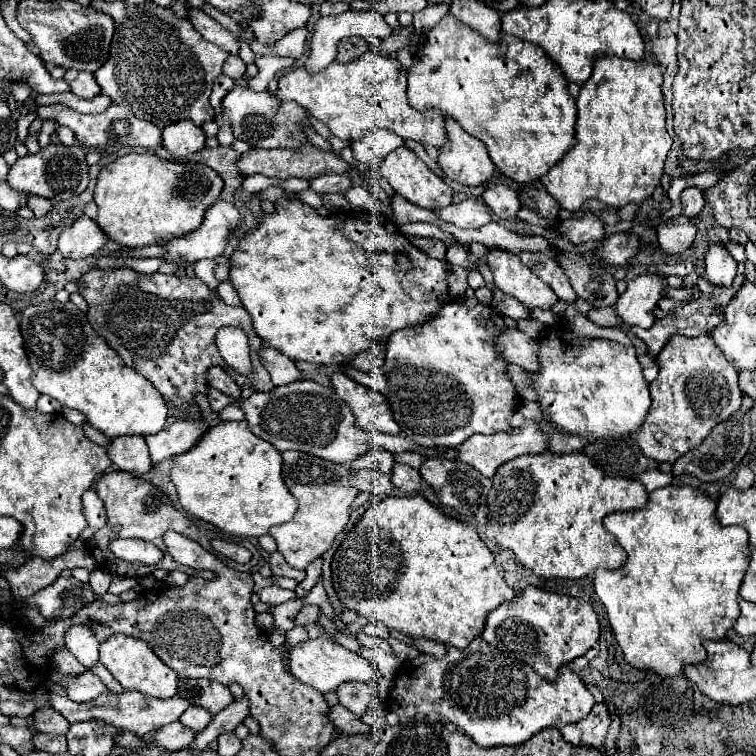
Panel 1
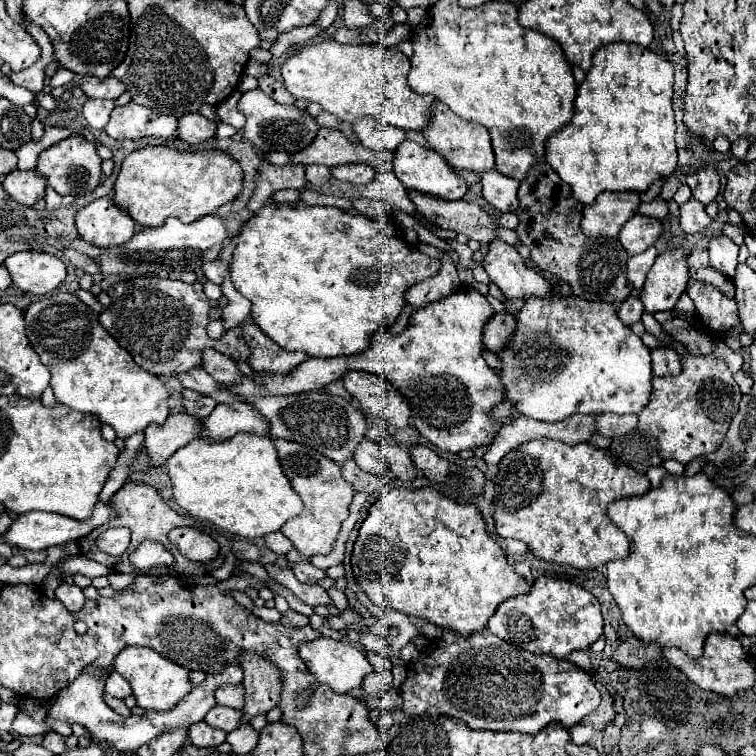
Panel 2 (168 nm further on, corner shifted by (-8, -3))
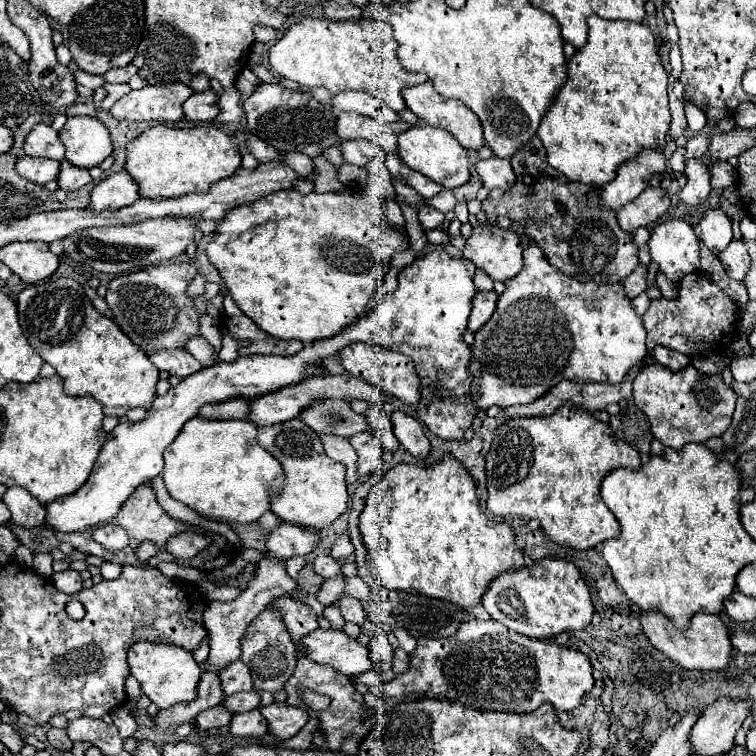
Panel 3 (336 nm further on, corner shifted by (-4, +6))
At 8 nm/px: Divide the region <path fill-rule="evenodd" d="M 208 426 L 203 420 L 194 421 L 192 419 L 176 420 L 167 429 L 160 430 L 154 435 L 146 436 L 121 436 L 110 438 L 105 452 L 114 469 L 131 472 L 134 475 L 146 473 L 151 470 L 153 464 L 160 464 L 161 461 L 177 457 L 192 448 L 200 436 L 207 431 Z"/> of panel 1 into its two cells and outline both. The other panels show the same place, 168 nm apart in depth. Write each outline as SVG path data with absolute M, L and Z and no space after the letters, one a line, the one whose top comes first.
M176 420L167 429L154 435L144 436L149 449L149 461L160 464L161 461L177 457L192 448L208 426L203 420Z
M121 436L110 438L105 452L114 469L134 475L146 473L153 464L149 461L149 449L144 436Z

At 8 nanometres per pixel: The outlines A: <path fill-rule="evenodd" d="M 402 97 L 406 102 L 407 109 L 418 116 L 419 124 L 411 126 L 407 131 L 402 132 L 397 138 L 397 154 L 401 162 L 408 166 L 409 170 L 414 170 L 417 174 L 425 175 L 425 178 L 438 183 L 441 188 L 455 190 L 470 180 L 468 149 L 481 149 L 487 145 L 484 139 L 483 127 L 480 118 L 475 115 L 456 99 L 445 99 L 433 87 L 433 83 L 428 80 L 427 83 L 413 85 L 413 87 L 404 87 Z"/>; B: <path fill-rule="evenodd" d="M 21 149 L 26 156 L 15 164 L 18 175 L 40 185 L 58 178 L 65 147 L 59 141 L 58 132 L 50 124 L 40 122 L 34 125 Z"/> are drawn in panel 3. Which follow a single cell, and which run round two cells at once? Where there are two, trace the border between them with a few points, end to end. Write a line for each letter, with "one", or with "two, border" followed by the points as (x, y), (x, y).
A: two, border (419, 123), (440, 126), (467, 149)
B: two, border (26, 156), (54, 158), (59, 162)

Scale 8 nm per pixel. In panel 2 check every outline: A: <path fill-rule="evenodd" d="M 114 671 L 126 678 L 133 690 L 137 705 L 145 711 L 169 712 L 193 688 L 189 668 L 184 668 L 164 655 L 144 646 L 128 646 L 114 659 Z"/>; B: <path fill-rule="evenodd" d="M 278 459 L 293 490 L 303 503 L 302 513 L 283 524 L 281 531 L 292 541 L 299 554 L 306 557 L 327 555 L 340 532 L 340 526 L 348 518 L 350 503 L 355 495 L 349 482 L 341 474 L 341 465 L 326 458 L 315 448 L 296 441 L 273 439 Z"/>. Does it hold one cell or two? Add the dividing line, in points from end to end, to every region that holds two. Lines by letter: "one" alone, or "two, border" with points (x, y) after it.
A: one
B: one

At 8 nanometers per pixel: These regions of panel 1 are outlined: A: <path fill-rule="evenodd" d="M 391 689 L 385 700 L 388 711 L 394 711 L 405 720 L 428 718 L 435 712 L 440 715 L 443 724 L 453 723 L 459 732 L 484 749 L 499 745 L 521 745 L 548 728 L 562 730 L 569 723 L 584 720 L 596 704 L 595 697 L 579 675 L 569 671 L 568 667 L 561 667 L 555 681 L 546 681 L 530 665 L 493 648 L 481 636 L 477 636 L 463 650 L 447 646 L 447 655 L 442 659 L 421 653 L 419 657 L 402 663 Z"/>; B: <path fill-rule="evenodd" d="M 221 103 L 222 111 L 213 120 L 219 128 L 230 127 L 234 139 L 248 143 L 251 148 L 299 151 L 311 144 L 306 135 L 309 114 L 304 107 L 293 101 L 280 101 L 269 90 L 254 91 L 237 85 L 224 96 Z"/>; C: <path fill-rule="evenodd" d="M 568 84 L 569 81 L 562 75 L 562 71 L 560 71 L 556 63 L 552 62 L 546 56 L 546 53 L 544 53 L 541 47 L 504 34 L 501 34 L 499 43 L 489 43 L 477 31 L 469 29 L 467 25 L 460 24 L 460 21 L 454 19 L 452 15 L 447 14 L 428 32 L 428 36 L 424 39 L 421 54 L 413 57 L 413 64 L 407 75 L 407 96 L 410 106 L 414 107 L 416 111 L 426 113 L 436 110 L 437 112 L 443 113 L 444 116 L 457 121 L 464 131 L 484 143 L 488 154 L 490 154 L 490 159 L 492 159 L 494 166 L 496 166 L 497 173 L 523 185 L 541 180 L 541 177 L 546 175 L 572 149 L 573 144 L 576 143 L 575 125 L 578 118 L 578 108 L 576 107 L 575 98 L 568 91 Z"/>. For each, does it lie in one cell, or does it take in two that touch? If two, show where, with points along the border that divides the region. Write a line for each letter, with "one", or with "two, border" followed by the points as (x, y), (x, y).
A: one
B: one
C: one

